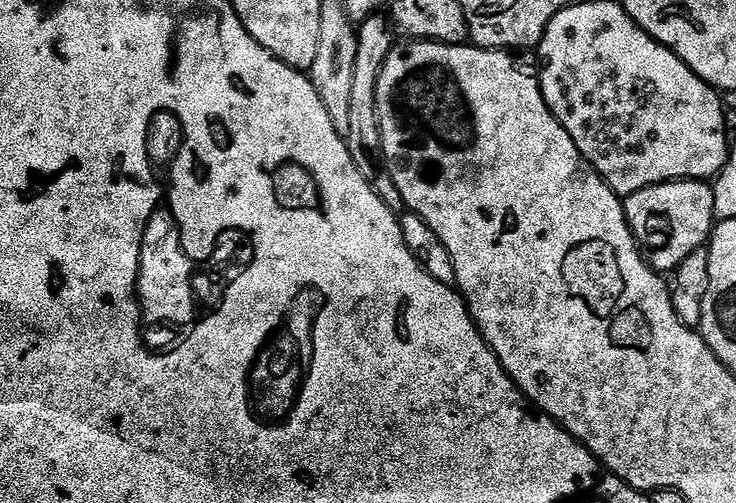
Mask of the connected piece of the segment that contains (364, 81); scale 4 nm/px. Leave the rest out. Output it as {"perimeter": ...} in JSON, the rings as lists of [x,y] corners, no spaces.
{"perimeter":[[[384,14],[368,16],[356,29],[358,38],[358,55],[354,57],[354,95],[350,98],[350,130],[342,135],[358,170],[362,175],[374,178],[374,187],[378,198],[386,202],[390,211],[397,214],[405,211],[402,194],[398,194],[398,186],[394,186],[394,178],[390,178],[384,166],[380,127],[378,126],[378,102],[376,87],[378,74],[382,74],[382,66],[390,54],[394,43],[394,29],[389,17]]]}

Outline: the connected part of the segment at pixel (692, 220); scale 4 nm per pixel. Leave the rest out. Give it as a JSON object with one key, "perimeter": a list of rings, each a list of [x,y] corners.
{"perimeter":[[[671,180],[665,184],[646,186],[646,190],[638,190],[634,194],[623,197],[624,213],[636,236],[636,242],[640,245],[648,263],[657,272],[675,273],[676,267],[686,262],[686,258],[690,258],[694,250],[707,245],[718,220],[715,216],[714,192],[713,185],[706,180]]]}

